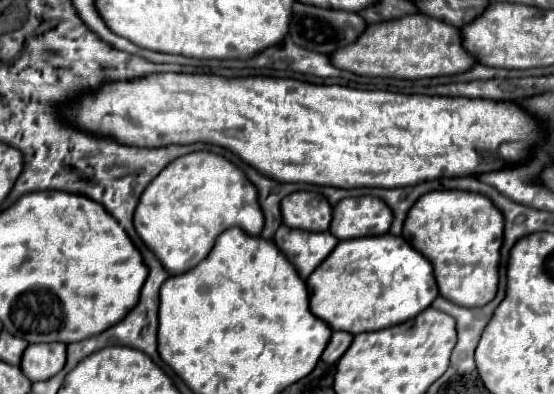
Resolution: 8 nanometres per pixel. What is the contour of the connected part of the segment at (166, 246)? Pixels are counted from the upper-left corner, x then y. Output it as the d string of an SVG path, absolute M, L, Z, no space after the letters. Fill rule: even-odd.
M194 151L174 159L146 187L134 213L134 227L166 271L178 275L198 265L210 253L216 237L230 227L260 235L264 217L256 187L250 185L242 169L212 151Z

